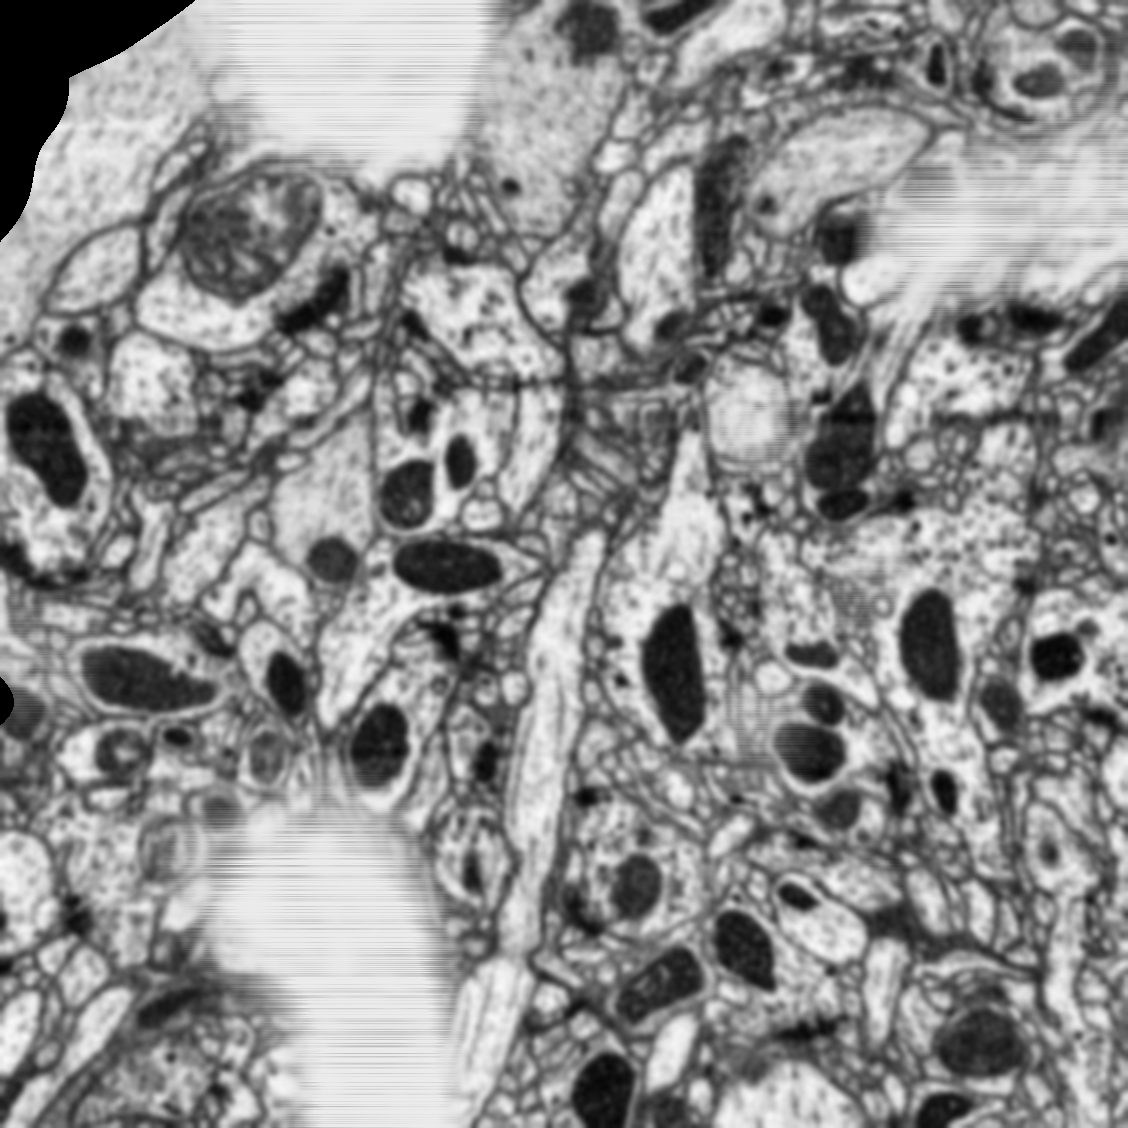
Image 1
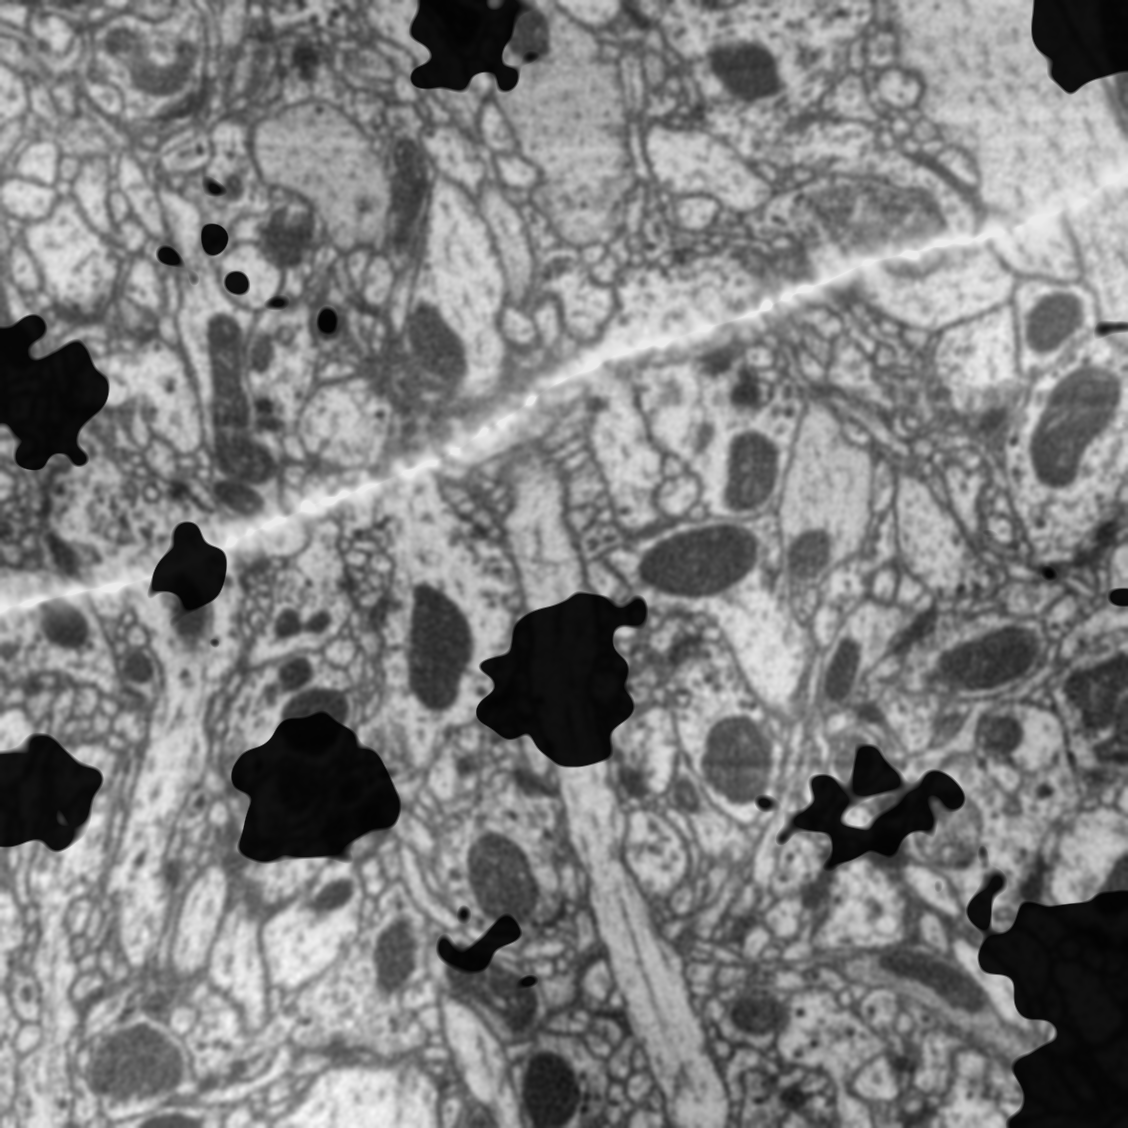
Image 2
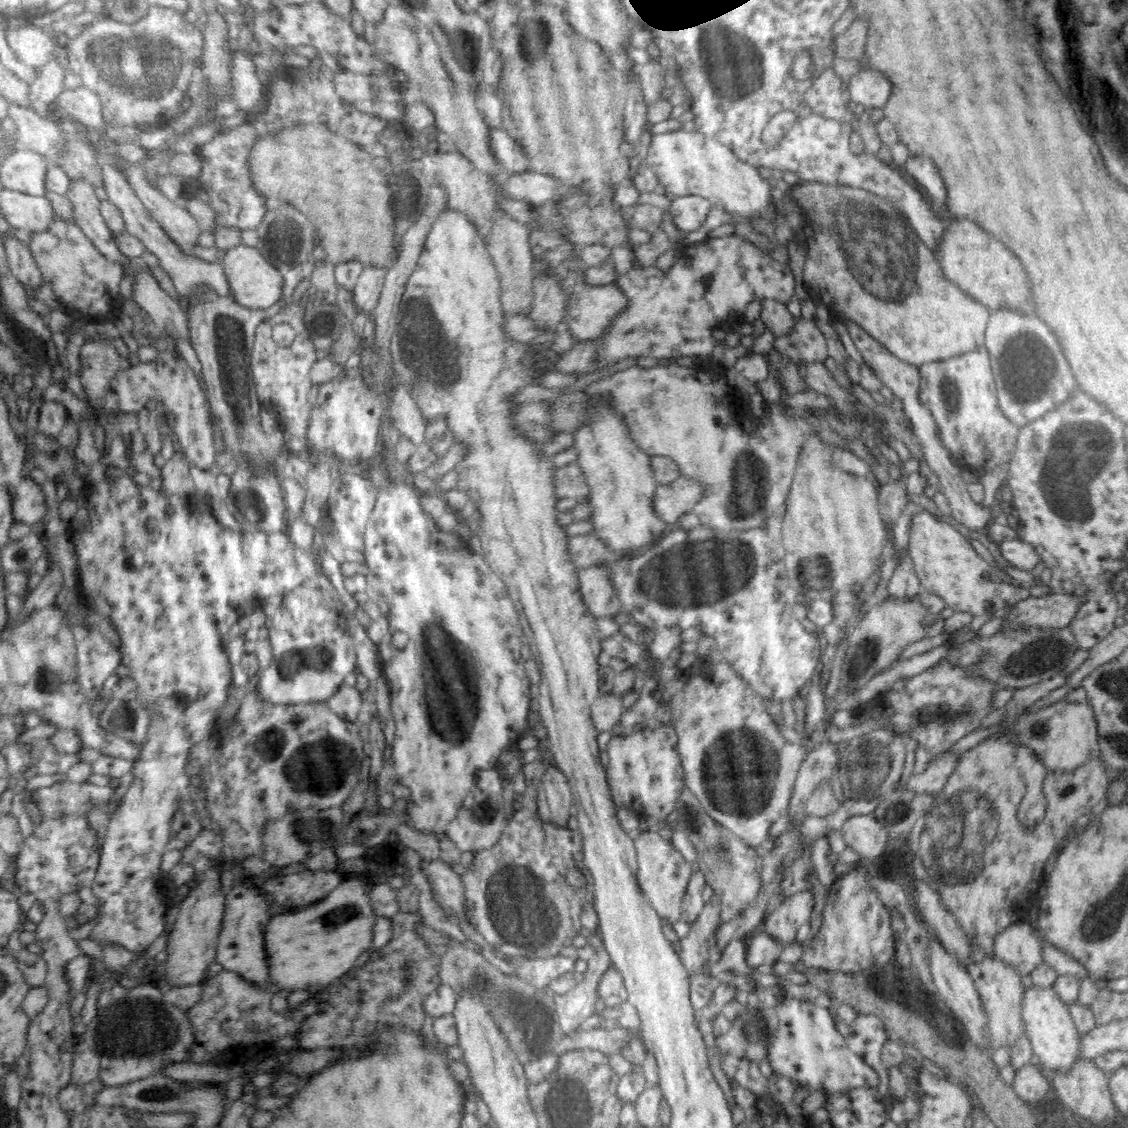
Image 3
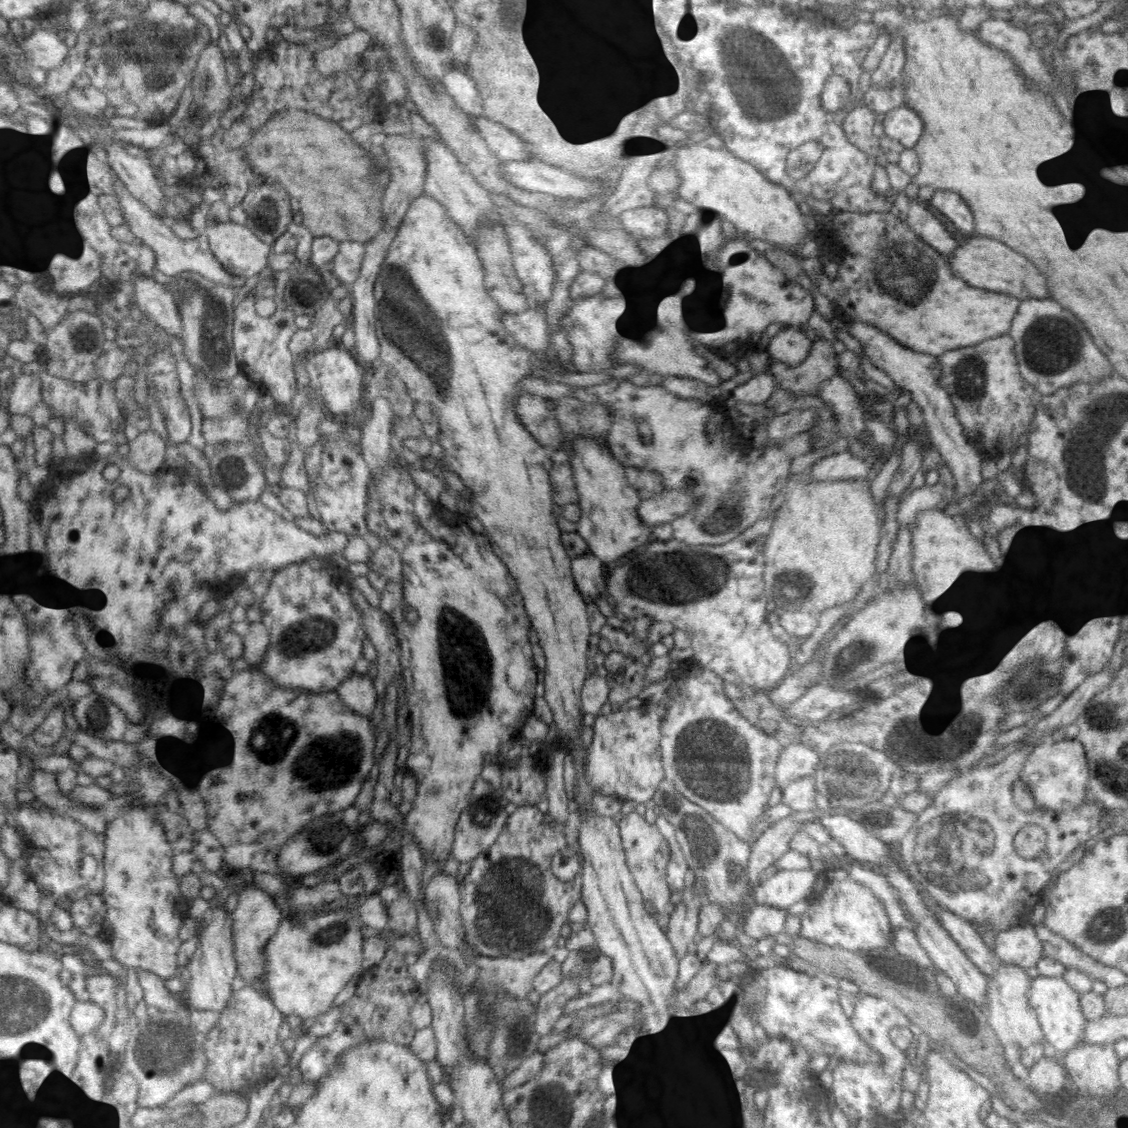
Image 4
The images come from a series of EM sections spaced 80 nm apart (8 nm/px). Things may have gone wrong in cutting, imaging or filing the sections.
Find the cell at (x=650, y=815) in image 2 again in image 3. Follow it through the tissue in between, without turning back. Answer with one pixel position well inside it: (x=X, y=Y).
(x=664, y=874)

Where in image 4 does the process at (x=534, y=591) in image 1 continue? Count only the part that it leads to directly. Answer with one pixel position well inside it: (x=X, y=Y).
(x=588, y=573)

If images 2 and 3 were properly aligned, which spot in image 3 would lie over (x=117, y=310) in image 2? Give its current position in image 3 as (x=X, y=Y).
(x=127, y=314)

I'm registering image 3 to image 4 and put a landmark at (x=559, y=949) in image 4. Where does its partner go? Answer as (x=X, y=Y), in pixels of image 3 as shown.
(x=575, y=959)

